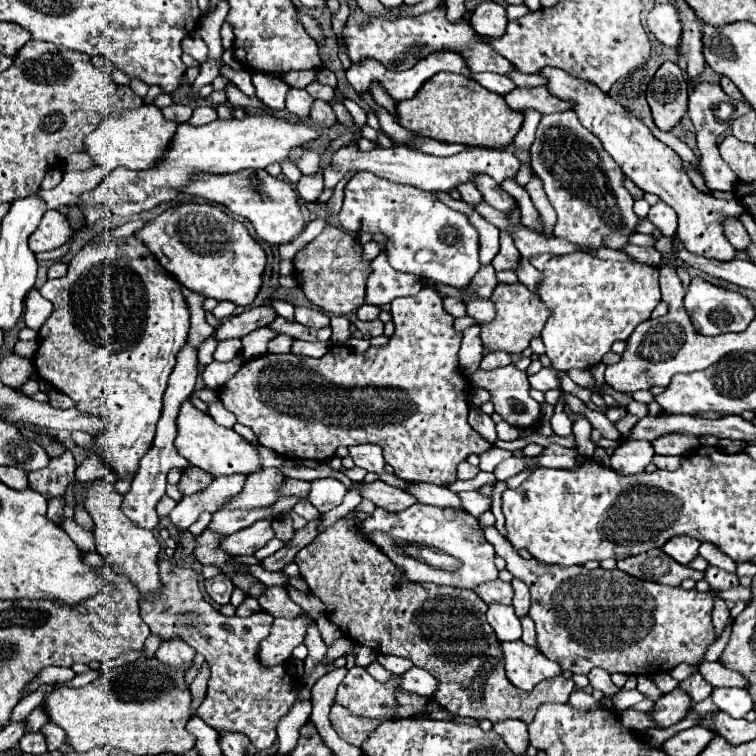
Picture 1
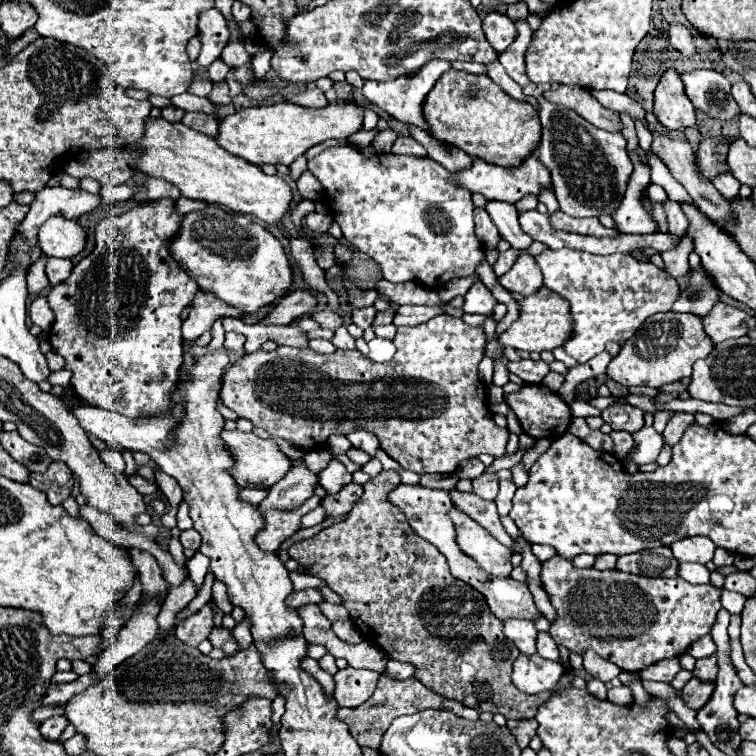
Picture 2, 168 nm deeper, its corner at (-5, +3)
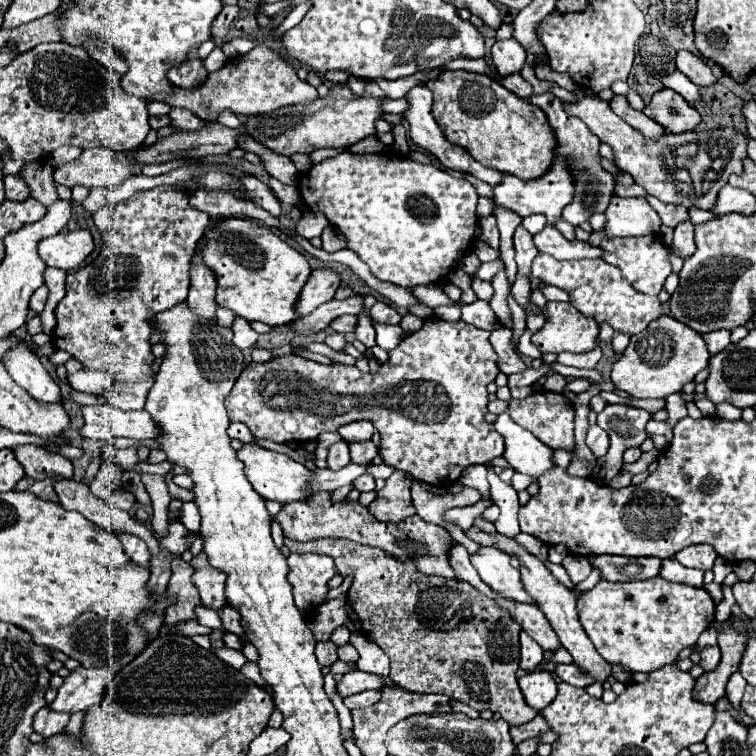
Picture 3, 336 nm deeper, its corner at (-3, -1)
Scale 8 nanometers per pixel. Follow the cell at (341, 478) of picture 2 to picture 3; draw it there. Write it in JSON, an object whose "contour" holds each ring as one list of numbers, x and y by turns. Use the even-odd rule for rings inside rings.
{"contour":[[342,440,338,444,332,444,328,448,328,468,330,470,340,470,350,464,350,454,348,454,348,442]]}

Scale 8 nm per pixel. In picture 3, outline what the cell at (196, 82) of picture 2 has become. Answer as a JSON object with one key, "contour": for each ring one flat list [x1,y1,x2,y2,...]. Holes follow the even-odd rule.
{"contour":[[200,58,188,60,182,66,176,66,168,74,170,82,176,84,176,86,182,86,182,88,198,88,200,84,204,84,206,76,208,76,208,72,206,72,206,68,204,68]]}

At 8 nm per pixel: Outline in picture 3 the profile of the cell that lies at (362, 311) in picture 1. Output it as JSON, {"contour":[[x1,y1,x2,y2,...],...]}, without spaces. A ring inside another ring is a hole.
{"contour":[[362,312,360,314,360,320,358,320,358,326,356,326,356,338,364,344,364,346,368,346,368,348,372,348,372,346,376,346,376,332,374,332,374,326,372,326,372,322,370,322,370,318]]}

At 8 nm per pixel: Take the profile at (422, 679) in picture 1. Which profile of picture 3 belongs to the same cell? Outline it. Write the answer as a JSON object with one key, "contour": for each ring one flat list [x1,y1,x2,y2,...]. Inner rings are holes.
{"contour":[[350,672,344,674,342,680,336,682,336,692,340,698,348,698,350,694,358,694,364,690,374,690,374,688,382,688,382,678,370,672]]}

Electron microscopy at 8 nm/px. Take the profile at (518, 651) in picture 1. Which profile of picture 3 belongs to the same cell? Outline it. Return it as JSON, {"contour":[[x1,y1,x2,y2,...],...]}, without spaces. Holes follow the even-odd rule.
{"contour":[[546,670,524,674,522,678,518,678,518,684,526,704,538,712,544,710,556,698,556,682]]}

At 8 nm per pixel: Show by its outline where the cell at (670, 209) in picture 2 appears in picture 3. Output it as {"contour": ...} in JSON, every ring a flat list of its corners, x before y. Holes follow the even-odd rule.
{"contour":[[682,222,676,230,674,230,674,240,672,240,672,254,680,256,680,258,690,258,696,250,694,244,694,226,692,222]]}

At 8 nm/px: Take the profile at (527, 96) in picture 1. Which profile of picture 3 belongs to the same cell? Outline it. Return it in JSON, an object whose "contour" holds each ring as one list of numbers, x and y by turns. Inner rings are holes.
{"contour":[[580,98,576,104,564,104,566,112,580,118,594,136,600,138,600,142,606,142,612,152,614,152,614,162,620,170,628,172,638,186,642,186,650,196,656,196,658,200,666,204,678,204,684,208,702,208,702,210,712,210,714,202,718,198,718,190,728,184,730,174,740,174,742,172,742,160,748,156,746,146,748,146,748,134,740,132,738,128,716,128,710,130,710,136,706,130,692,130,684,134,662,134,662,138,646,138,632,126,628,126,622,118,618,118,612,110,610,104,596,98]]}

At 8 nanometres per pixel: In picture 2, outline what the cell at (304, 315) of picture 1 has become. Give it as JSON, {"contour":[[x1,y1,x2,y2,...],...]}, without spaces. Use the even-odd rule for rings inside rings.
{"contour":[[318,310,318,312,312,312,310,314,312,320,316,320,320,324,320,328,328,328,328,330,336,330,342,326,342,318,332,312,332,310]]}

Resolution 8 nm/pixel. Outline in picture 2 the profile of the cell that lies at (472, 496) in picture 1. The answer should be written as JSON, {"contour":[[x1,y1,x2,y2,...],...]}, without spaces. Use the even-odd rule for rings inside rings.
{"contour":[[488,474,488,476,478,476,472,480,474,486,474,494,482,496,484,500,494,500,498,494,498,478,496,474]]}

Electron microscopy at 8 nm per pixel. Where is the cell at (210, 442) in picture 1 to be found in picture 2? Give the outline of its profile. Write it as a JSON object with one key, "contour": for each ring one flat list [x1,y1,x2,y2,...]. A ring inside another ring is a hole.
{"contour":[[222,430,222,440,234,460,230,474,240,486,270,488,280,478,284,478,284,474,290,470,290,460,278,450,274,440,262,440,254,432,240,432,240,430]]}

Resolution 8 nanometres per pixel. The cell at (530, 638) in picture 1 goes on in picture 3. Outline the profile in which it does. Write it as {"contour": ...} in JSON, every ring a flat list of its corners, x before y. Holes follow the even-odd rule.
{"contour":[[560,664,556,668,556,674,562,682,568,682,572,686,578,686,578,688,586,688,590,684,594,684,596,680,592,680,582,668,578,668,576,664]]}

